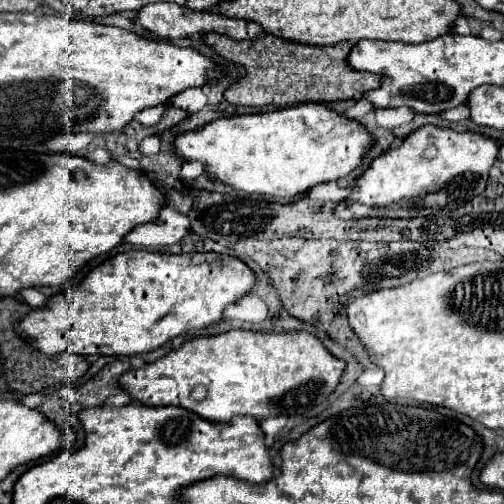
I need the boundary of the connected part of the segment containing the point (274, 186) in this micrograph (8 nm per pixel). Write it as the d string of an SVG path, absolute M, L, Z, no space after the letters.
M309 103L287 107L269 113L221 117L199 131L187 131L175 139L175 153L183 155L187 161L201 161L207 165L211 177L221 179L233 189L245 193L261 193L271 197L297 197L307 193L311 187L327 181L337 181L357 169L369 149L375 145L375 137L355 119L333 111L325 103Z

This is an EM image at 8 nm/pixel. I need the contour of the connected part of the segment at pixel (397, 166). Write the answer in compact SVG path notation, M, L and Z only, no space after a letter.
M425 125L407 135L403 145L373 159L371 167L355 181L353 193L335 209L341 219L429 217L443 209L453 211L485 191L489 169L499 155L499 141L475 131L453 131Z

